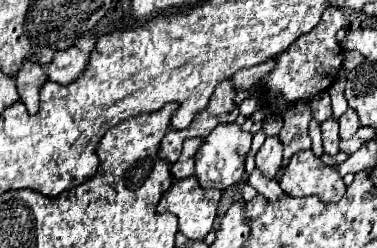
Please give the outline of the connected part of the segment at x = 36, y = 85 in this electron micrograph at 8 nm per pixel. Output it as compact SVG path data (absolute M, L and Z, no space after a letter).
M26 60L22 70L16 74L16 88L20 94L20 102L24 102L28 114L36 114L40 110L38 96L44 82L48 82L44 66L34 64L30 60Z

